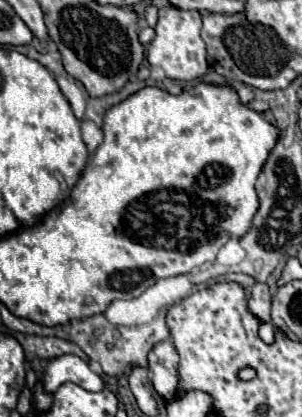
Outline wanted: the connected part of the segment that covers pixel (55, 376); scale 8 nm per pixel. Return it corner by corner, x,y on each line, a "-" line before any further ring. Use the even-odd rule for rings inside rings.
62,355
48,361
42,373
42,389
46,393
54,393
62,383
80,385
86,391
102,391
102,377
96,375
86,361
76,355

